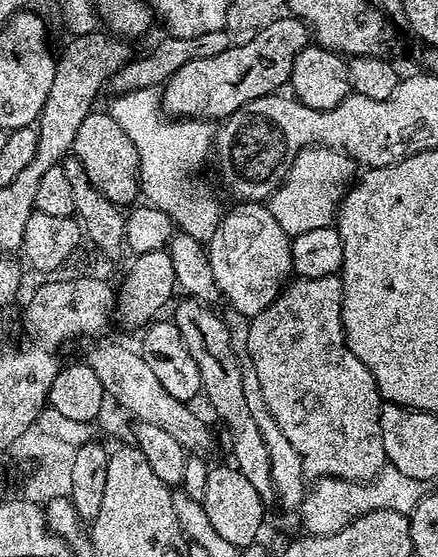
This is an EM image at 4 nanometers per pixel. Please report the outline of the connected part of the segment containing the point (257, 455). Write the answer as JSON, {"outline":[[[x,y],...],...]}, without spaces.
{"outline":[[[191,298],[180,300],[173,305],[175,308],[172,323],[180,330],[180,338],[184,338],[184,346],[188,346],[188,354],[192,354],[196,370],[200,370],[204,396],[207,396],[215,414],[229,429],[233,463],[258,492],[262,502],[270,506],[272,502],[274,504],[277,501],[277,494],[271,476],[268,448],[250,416],[244,394],[241,393],[240,366],[236,354],[231,349],[228,327],[221,315],[217,311],[213,312],[215,309],[211,305]]]}

